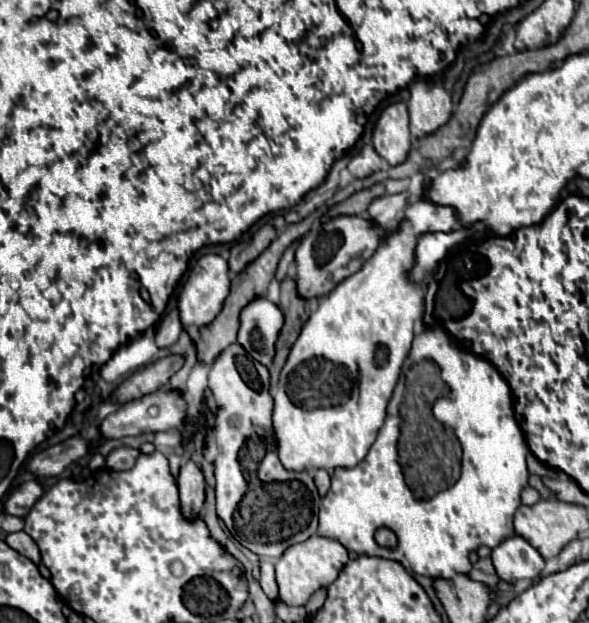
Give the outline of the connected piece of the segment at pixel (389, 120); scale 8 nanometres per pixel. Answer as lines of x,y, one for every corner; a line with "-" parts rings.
393,103
387,109
383,109
375,125
373,147
389,165
399,165
403,163
403,159
407,159
411,135
409,135
409,115
403,103

